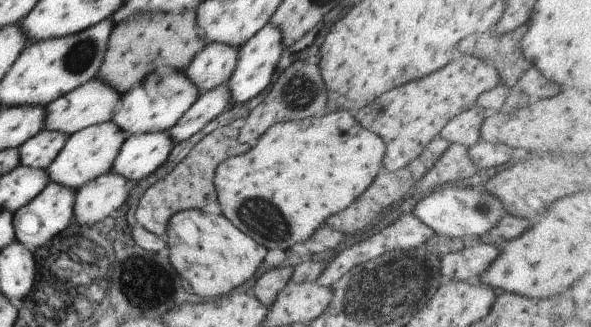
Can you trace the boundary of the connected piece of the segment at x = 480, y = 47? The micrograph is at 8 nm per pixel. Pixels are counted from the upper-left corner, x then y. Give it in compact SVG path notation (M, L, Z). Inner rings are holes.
M525 23L504 35L496 32L482 33L482 37L466 37L466 41L462 41L462 53L490 61L490 65L498 67L498 73L502 73L502 81L506 81L506 85L514 85L532 65L522 53L522 36L527 31Z

